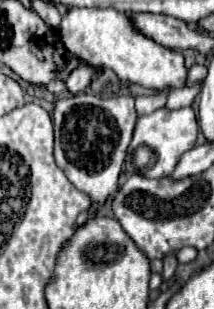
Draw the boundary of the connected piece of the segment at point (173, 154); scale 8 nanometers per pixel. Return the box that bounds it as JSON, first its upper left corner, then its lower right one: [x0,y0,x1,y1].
[126,108,198,178]

